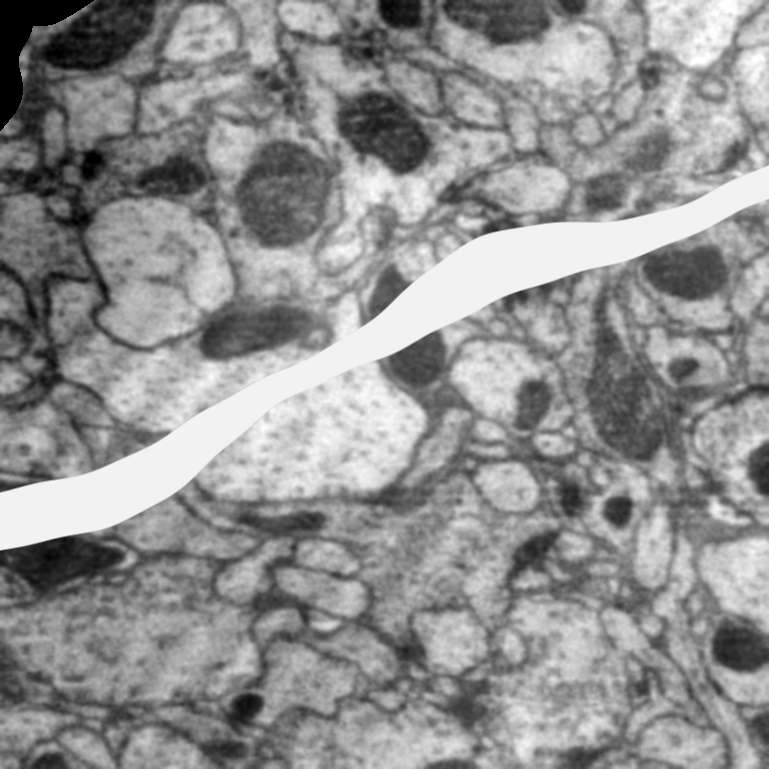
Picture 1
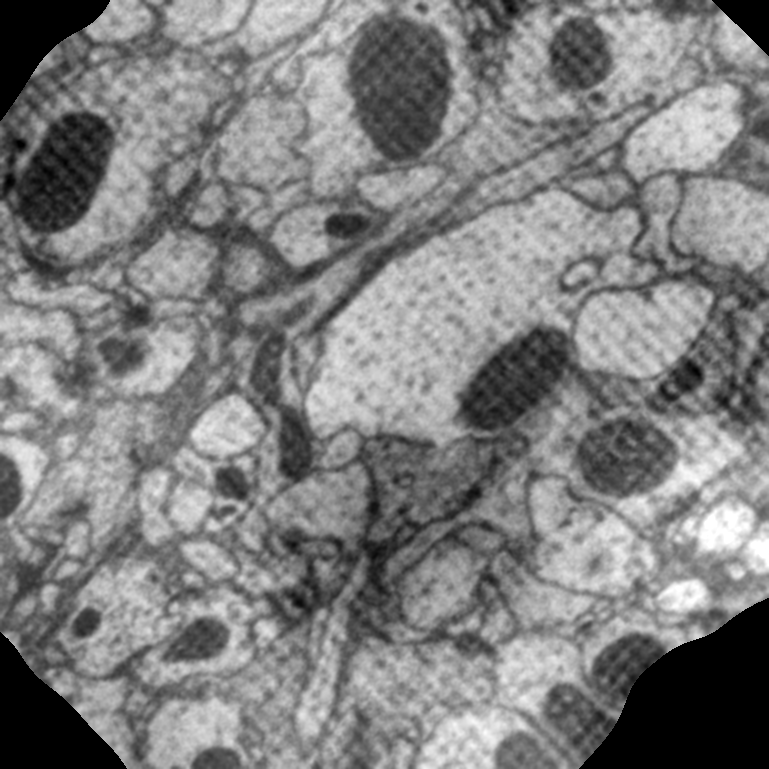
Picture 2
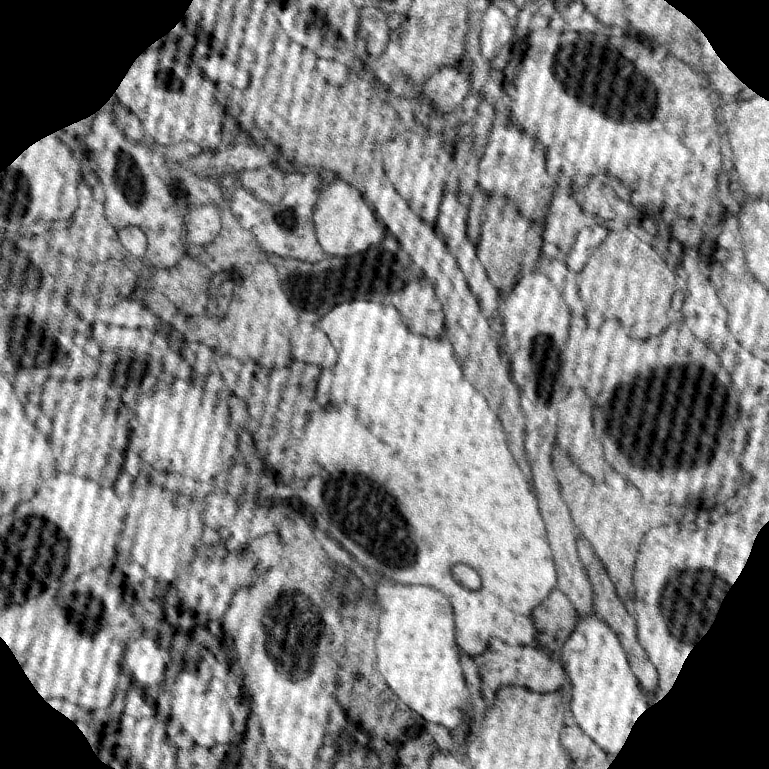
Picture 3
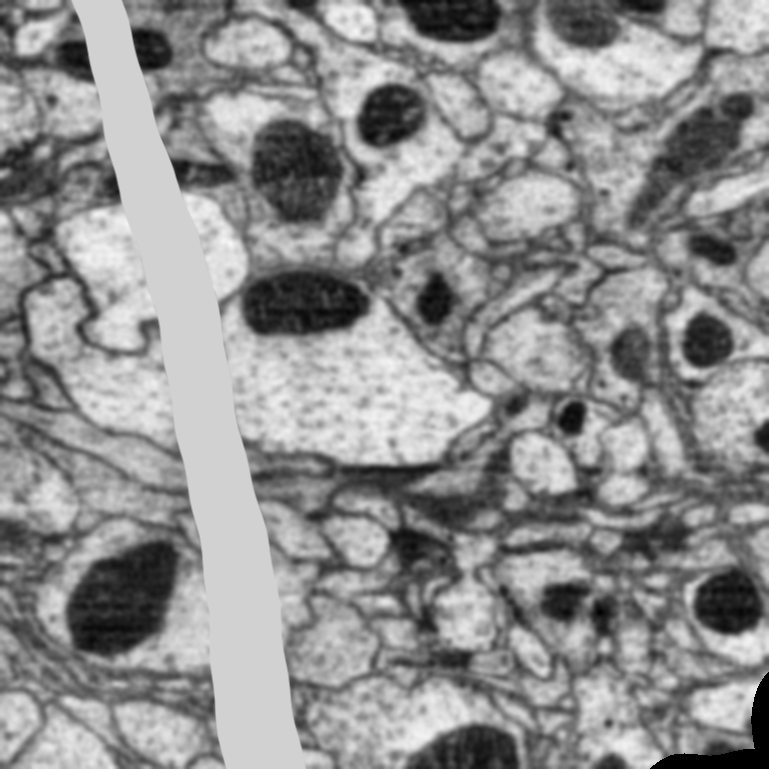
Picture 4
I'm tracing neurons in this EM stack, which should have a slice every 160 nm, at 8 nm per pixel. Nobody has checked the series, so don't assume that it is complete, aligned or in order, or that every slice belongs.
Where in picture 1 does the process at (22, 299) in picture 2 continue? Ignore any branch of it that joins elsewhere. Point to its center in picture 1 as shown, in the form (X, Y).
(512, 646)

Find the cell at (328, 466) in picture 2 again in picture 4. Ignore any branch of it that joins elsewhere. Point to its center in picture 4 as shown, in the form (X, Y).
(487, 377)

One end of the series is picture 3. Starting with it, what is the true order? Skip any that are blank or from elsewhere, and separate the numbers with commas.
3, 2, 4, 1

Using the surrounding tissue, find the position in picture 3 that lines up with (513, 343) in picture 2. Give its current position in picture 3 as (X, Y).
(418, 516)

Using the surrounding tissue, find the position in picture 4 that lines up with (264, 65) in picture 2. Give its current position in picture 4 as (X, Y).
(206, 700)

